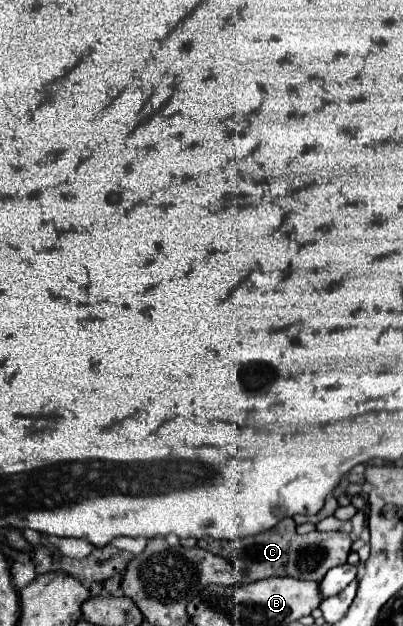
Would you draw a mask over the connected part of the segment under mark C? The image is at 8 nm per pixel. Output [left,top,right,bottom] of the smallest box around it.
[198,518,352,582]

